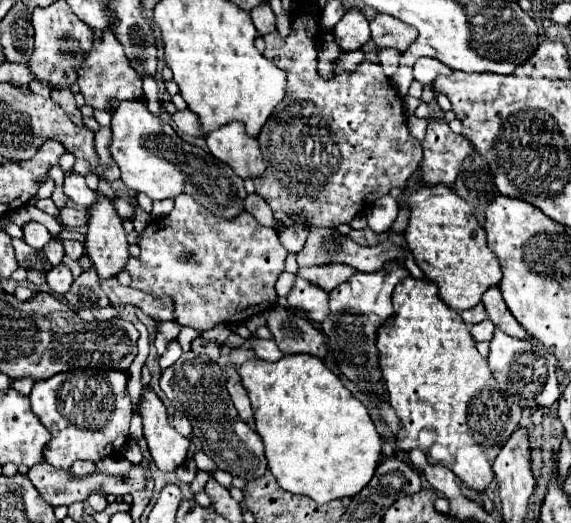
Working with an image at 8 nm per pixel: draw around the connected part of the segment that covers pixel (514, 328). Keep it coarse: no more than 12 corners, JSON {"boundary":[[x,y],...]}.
{"boundary":[[498,287],[482,295],[492,323],[510,337],[528,339],[530,335],[506,309]]}

